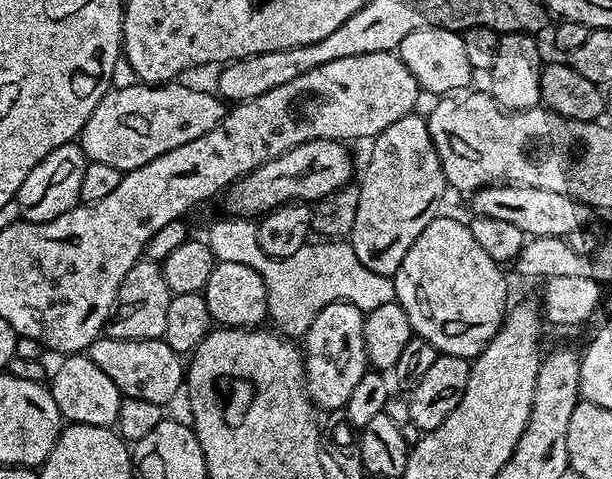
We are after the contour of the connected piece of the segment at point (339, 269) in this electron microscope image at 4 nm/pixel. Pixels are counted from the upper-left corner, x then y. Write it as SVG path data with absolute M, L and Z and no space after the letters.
M246 216L224 218L214 223L206 235L211 254L217 262L224 263L248 264L248 258L255 258L250 268L259 272L266 284L268 318L279 331L286 331L294 340L307 332L310 324L314 324L314 316L318 316L326 304L349 302L367 312L396 301L395 281L389 275L370 272L370 268L354 256L351 241L316 240L298 248L294 256L266 258L258 256L256 222L253 219Z

